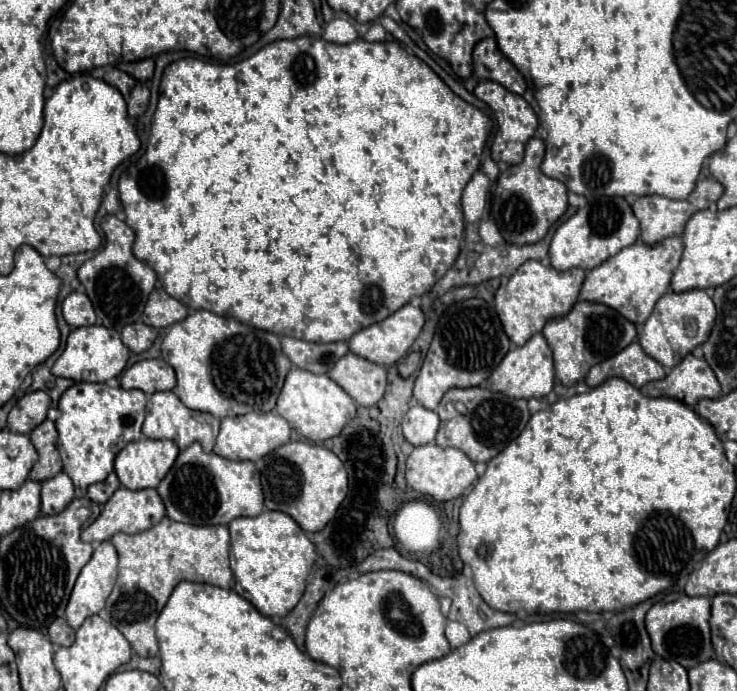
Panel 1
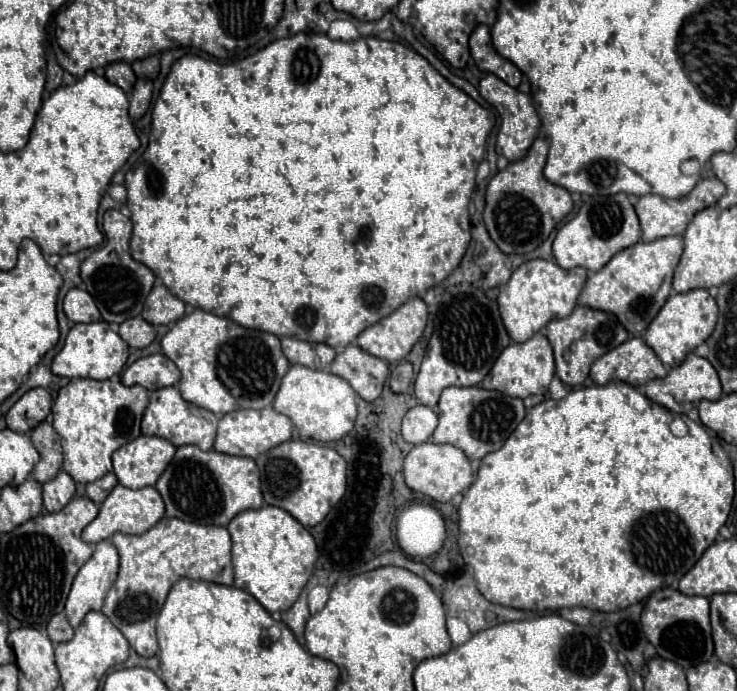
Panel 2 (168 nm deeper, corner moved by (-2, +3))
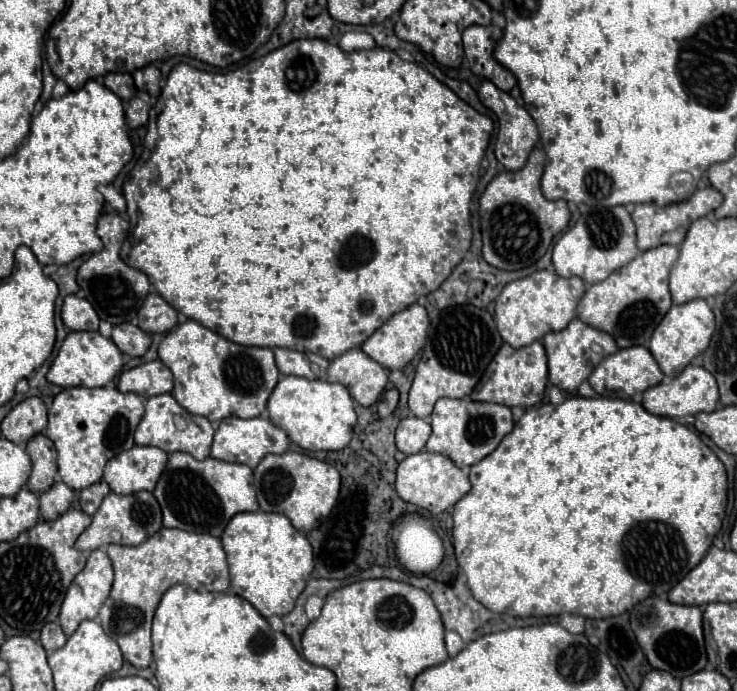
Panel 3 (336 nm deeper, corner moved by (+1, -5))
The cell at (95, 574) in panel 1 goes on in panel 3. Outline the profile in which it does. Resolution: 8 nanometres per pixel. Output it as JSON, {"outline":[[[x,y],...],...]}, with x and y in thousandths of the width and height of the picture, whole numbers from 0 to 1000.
{"outline":[[[125,796],[114,825],[100,836],[100,842],[95,845],[95,851],[90,857],[90,865],[84,871],[81,906],[84,906],[87,918],[92,918],[92,920],[100,918],[100,912],[109,906],[111,897],[128,897],[133,891],[136,877],[141,874],[141,868],[149,860],[152,839],[155,839],[155,825],[152,825],[152,813],[149,813],[147,802],[141,796]]]}

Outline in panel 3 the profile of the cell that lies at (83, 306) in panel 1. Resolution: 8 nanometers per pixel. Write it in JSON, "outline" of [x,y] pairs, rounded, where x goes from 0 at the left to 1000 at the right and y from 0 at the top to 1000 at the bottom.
{"outline":[[[106,428],[87,431],[84,463],[95,478],[133,478],[133,466],[136,466],[125,440]]]}

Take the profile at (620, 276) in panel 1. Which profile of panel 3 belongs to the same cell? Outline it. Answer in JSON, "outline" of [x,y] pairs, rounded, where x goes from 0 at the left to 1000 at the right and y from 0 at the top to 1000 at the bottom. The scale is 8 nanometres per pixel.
{"outline":[[[898,353],[882,362],[866,359],[866,370],[858,379],[830,394],[822,405],[803,411],[792,423],[784,440],[784,460],[798,472],[825,480],[841,504],[855,504],[863,498],[879,501],[887,475],[901,460],[904,449],[909,449],[912,443],[906,423],[906,397],[917,373],[920,373],[917,356]]]}

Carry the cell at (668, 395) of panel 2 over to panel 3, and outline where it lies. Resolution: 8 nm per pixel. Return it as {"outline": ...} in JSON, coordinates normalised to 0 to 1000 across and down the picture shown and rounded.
{"outline":[[[931,530],[925,541],[912,547],[909,553],[898,553],[893,559],[885,559],[882,564],[874,567],[874,582],[871,588],[890,602],[904,602],[904,605],[923,605],[931,599],[947,599],[947,596],[963,596],[974,590],[976,564],[969,553],[969,544],[950,530]]]}

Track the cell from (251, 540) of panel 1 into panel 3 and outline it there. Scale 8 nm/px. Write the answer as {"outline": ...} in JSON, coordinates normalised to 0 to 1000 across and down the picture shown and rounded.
{"outline":[[[355,738],[320,744],[301,773],[301,790],[312,819],[312,857],[334,865],[358,894],[391,889],[426,825],[421,784],[385,744]]]}

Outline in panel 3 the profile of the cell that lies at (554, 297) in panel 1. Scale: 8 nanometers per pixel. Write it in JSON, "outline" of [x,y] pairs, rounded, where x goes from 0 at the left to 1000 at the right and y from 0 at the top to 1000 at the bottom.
{"outline":[[[727,391],[719,399],[687,411],[681,425],[672,434],[670,460],[681,492],[697,504],[708,504],[733,492],[744,480],[765,478],[779,460],[792,420],[795,414],[784,399],[760,402],[754,394],[744,391]]]}

